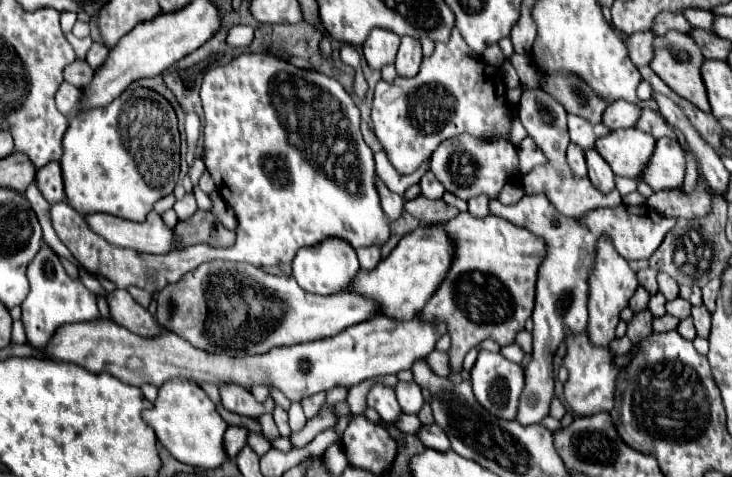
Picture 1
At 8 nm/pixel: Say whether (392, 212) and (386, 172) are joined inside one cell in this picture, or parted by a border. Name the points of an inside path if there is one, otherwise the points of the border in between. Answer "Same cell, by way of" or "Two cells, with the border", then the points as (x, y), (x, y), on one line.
Two cells, with the border (376, 175), (383, 180), (391, 192), (396, 192), (400, 197), (404, 197)

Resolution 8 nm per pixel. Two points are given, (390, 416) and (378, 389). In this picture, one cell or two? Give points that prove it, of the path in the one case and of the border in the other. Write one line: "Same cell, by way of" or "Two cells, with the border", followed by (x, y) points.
Same cell, by way of (383, 403)

